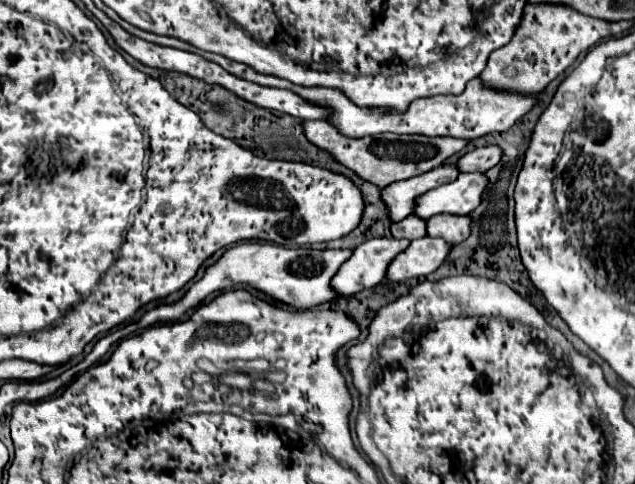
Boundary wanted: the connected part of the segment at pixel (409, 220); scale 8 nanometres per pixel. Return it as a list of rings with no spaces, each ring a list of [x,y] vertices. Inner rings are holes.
[[[407,216],[401,222],[395,222],[391,226],[393,238],[407,238],[407,240],[417,240],[427,236],[427,220],[419,216]]]

